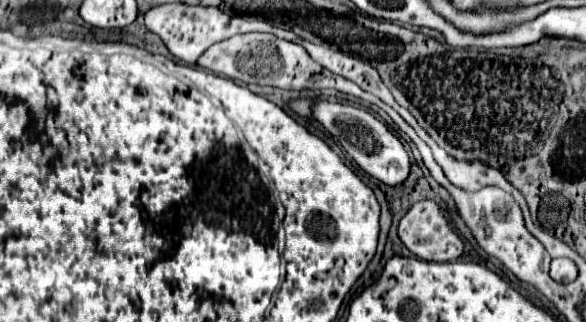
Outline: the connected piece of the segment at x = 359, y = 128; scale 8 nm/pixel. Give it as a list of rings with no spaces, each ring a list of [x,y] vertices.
[[[314,100],[312,118],[318,124],[322,124],[324,130],[330,132],[342,144],[342,148],[354,158],[354,162],[370,176],[376,176],[378,180],[382,180],[384,184],[390,184],[390,186],[400,184],[408,176],[408,170],[410,170],[408,152],[404,150],[402,142],[370,112],[356,108],[356,106],[340,104],[340,102]]]

